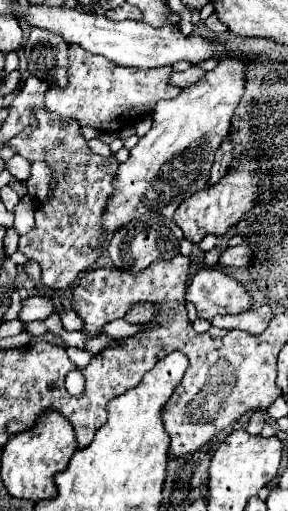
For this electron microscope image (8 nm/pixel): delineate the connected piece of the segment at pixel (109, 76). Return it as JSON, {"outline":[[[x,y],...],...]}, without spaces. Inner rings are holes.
{"outline":[[[70,46],[68,56],[68,86],[64,90],[58,86],[50,88],[46,92],[46,108],[58,116],[76,118],[80,126],[90,126],[98,132],[116,132],[122,128],[122,122],[128,122],[134,110],[152,112],[158,100],[168,100],[170,92],[180,92],[176,86],[168,84],[170,66],[154,70],[124,68],[102,56],[88,54],[78,46]]]}

